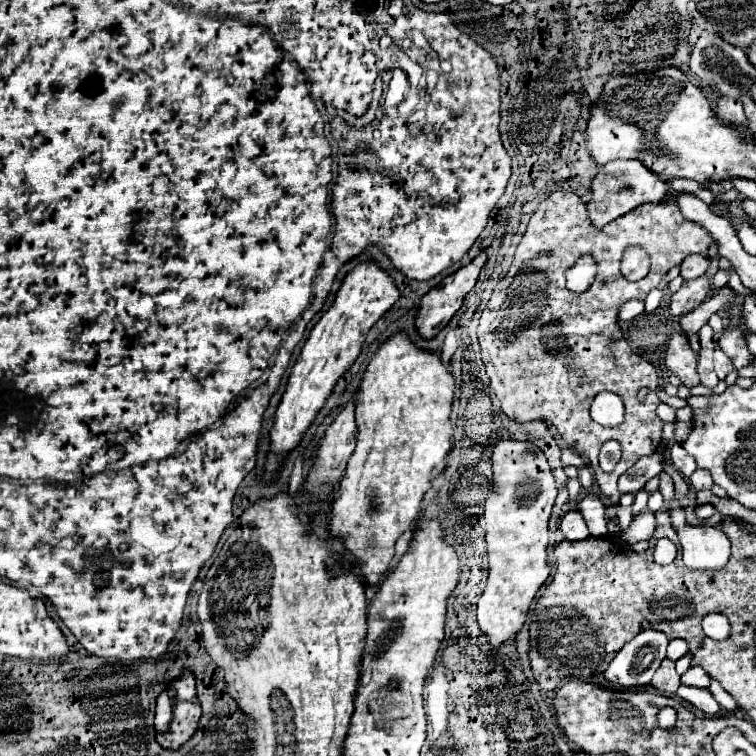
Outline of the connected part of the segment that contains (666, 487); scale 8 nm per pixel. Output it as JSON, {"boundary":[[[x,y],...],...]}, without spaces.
{"boundary":[[[660,472],[660,492],[664,494],[664,500],[674,502],[674,482],[666,472]]]}

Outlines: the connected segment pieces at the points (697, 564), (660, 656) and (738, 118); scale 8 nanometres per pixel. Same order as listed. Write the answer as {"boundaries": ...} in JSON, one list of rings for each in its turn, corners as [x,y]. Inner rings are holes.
{"boundaries":[[[[672,510],[672,520],[676,520],[676,528],[680,534],[680,544],[684,552],[684,564],[692,570],[714,570],[724,568],[730,558],[730,540],[726,534],[712,526],[688,526],[684,522],[684,510]]],[[[652,628],[642,630],[610,662],[604,680],[612,690],[636,690],[648,686],[660,662],[666,658],[668,638]]],[[[720,96],[718,98],[718,116],[724,118],[726,122],[736,122],[736,126],[744,126],[746,124],[746,116],[744,116],[744,110],[742,110],[742,102],[738,102],[738,98],[724,98]]]]}

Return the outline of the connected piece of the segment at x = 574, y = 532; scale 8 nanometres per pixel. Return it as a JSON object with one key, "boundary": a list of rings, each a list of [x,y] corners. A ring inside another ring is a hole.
{"boundary":[[[570,510],[568,514],[564,514],[564,518],[560,522],[560,530],[572,542],[586,540],[590,536],[588,526],[586,526],[586,520],[582,518],[582,514],[578,510]]]}

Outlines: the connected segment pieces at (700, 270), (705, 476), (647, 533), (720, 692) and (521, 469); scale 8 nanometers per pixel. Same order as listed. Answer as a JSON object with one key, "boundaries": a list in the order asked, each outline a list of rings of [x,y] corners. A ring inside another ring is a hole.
{"boundaries":[[[[694,254],[690,258],[686,258],[680,266],[680,276],[682,278],[698,278],[702,276],[706,270],[708,270],[708,264],[710,264],[710,258],[704,258],[700,254]]],[[[696,468],[688,480],[696,490],[710,490],[714,486],[714,482],[710,478],[710,472],[702,470],[702,468]]],[[[642,510],[640,514],[636,514],[628,530],[624,530],[624,538],[630,544],[638,540],[650,540],[652,534],[654,534],[654,512],[650,510]]],[[[712,680],[712,684],[710,684],[710,688],[708,688],[710,692],[712,692],[712,696],[718,700],[718,704],[724,708],[724,710],[728,710],[728,712],[734,712],[734,710],[740,710],[740,706],[736,704],[736,700],[716,682],[716,680]]],[[[516,440],[498,442],[492,456],[492,470],[494,470],[492,494],[486,500],[486,526],[488,526],[486,542],[488,542],[490,574],[486,590],[478,602],[478,626],[482,634],[488,636],[488,644],[492,648],[498,648],[504,642],[512,640],[522,630],[532,598],[550,576],[546,550],[548,550],[548,520],[556,500],[556,484],[550,466],[546,462],[546,456],[540,450],[536,450],[530,442],[516,442]]]]}

